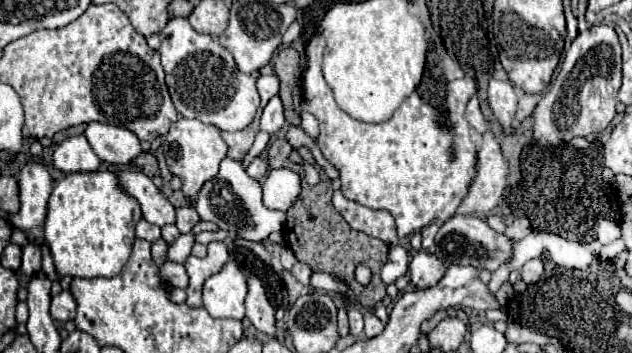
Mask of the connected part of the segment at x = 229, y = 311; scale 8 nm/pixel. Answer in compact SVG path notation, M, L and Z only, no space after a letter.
M229 260L217 274L209 276L203 284L203 306L213 318L235 318L245 316L247 278L239 270L235 260Z

